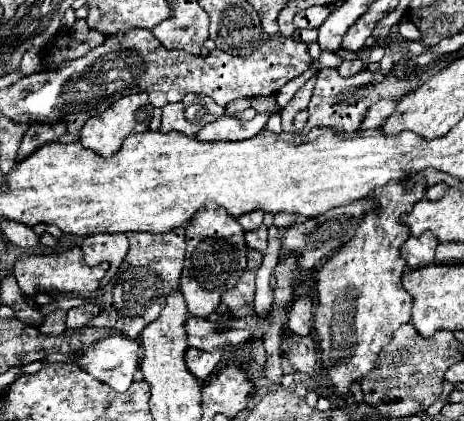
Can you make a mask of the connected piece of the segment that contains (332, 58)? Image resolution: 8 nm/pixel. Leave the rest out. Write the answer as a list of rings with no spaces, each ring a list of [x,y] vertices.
[[[321,52],[318,62],[318,69],[323,68],[338,68],[342,63],[340,57],[336,57],[334,53]]]

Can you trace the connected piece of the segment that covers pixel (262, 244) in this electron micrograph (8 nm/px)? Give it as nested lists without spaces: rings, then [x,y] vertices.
[[[259,226],[257,230],[253,232],[247,232],[245,234],[245,240],[247,240],[247,246],[253,248],[253,250],[259,250],[259,252],[265,252],[267,250],[267,226]]]

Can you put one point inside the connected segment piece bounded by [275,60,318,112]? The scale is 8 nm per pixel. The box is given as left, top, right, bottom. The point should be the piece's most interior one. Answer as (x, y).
(284, 95)

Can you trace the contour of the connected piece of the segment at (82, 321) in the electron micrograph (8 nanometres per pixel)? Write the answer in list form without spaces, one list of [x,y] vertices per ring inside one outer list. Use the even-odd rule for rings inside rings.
[[[85,304],[85,306],[71,308],[71,310],[67,312],[67,328],[81,328],[81,326],[85,326],[89,320],[93,320],[99,312],[101,312],[101,308],[95,306],[95,304]]]

